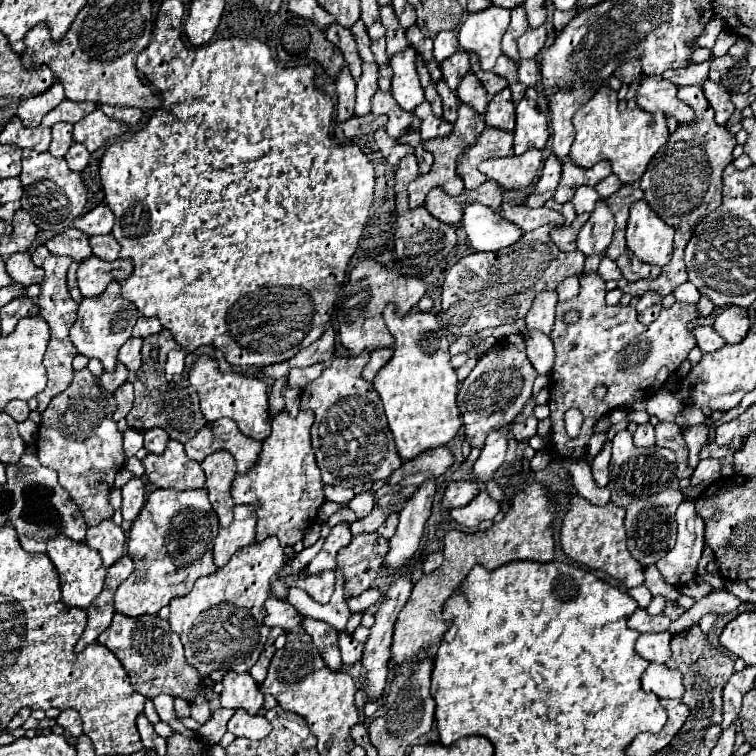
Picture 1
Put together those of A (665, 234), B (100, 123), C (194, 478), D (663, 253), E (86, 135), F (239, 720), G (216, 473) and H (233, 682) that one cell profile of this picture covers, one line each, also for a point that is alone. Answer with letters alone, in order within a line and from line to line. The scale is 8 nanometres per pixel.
A D
B E
C
F
G
H

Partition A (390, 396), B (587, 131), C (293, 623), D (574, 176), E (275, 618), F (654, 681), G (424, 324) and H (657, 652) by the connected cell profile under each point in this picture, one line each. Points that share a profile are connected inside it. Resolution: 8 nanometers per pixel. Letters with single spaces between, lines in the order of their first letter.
A G
B
C E
D
F
H

